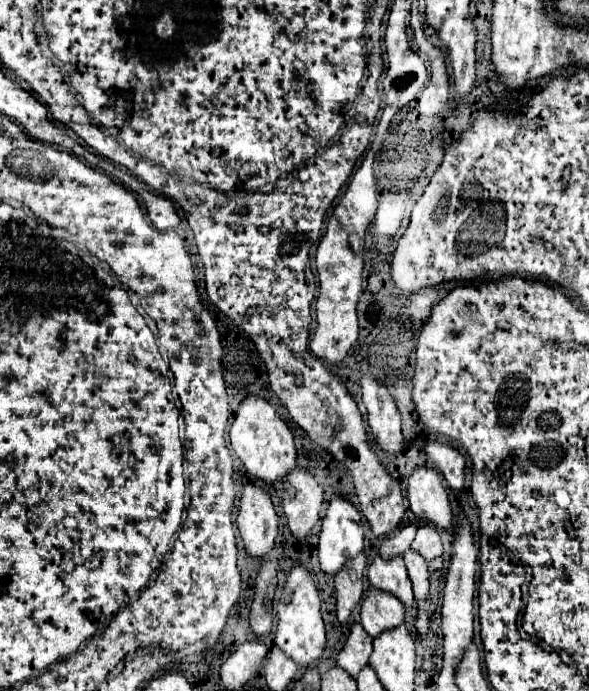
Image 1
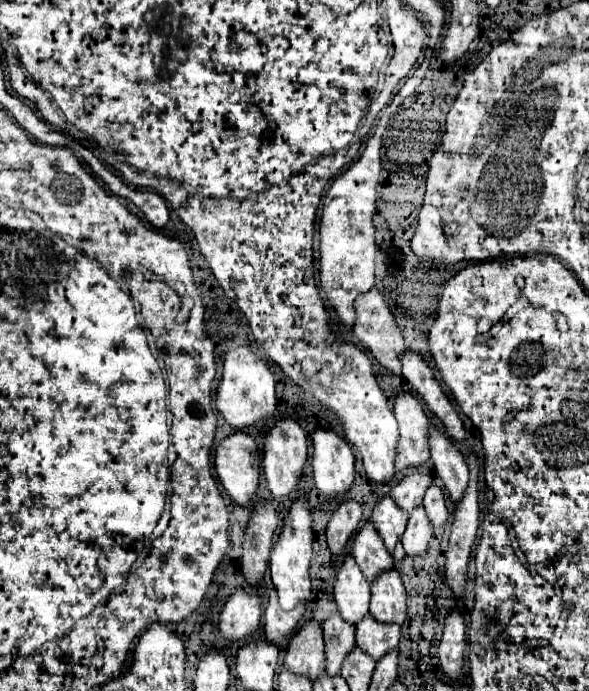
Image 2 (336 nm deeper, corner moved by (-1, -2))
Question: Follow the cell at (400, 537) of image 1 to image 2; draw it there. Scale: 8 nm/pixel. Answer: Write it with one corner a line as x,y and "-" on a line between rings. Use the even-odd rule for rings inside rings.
411,470
407,472
397,484
393,484
391,488
391,496
395,496
395,502
411,512
413,508
417,508
423,502
425,490
429,488
429,484
433,482
433,476
429,472
423,470

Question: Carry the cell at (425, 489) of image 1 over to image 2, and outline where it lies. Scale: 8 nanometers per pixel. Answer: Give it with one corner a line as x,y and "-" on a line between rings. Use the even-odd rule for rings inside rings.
399,392
395,398
393,410
399,422
399,444
397,444
397,458
395,468
419,468
429,462
429,444
427,444
427,430
429,418
425,416
423,404
409,392

